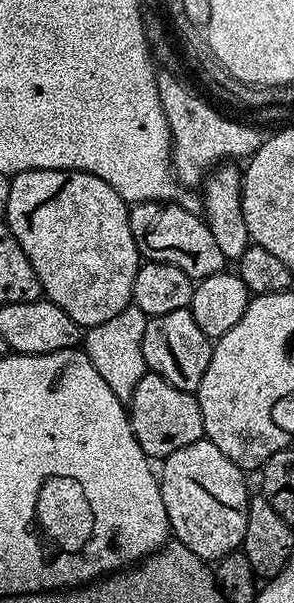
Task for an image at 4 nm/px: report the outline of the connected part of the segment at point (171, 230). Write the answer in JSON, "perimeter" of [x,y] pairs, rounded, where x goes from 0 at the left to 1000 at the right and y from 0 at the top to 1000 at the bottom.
{"perimeter":[[[473,335],[439,342],[446,391],[459,391],[466,418],[483,430],[554,438],[595,438],[636,451],[636,458],[680,464],[748,454],[769,446],[772,431],[718,391],[718,378],[680,353],[639,348],[582,335]]]}

